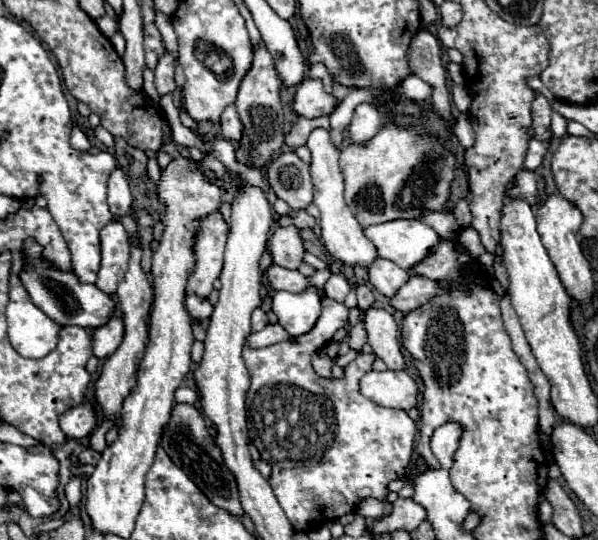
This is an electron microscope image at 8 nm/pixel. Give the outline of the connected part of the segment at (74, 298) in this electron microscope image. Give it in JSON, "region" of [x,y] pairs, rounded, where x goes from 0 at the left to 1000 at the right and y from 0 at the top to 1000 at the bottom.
{"region":[[[47,444],[43,448],[43,489],[37,504],[37,522],[43,526],[43,537],[50,544],[50,556],[77,578],[90,596],[100,604],[140,604],[140,607],[164,607],[177,600],[177,593],[191,578],[191,556],[177,548],[171,537],[164,537],[157,526],[134,526],[130,515],[120,504],[100,504],[84,485],[70,481],[70,459]]]}

